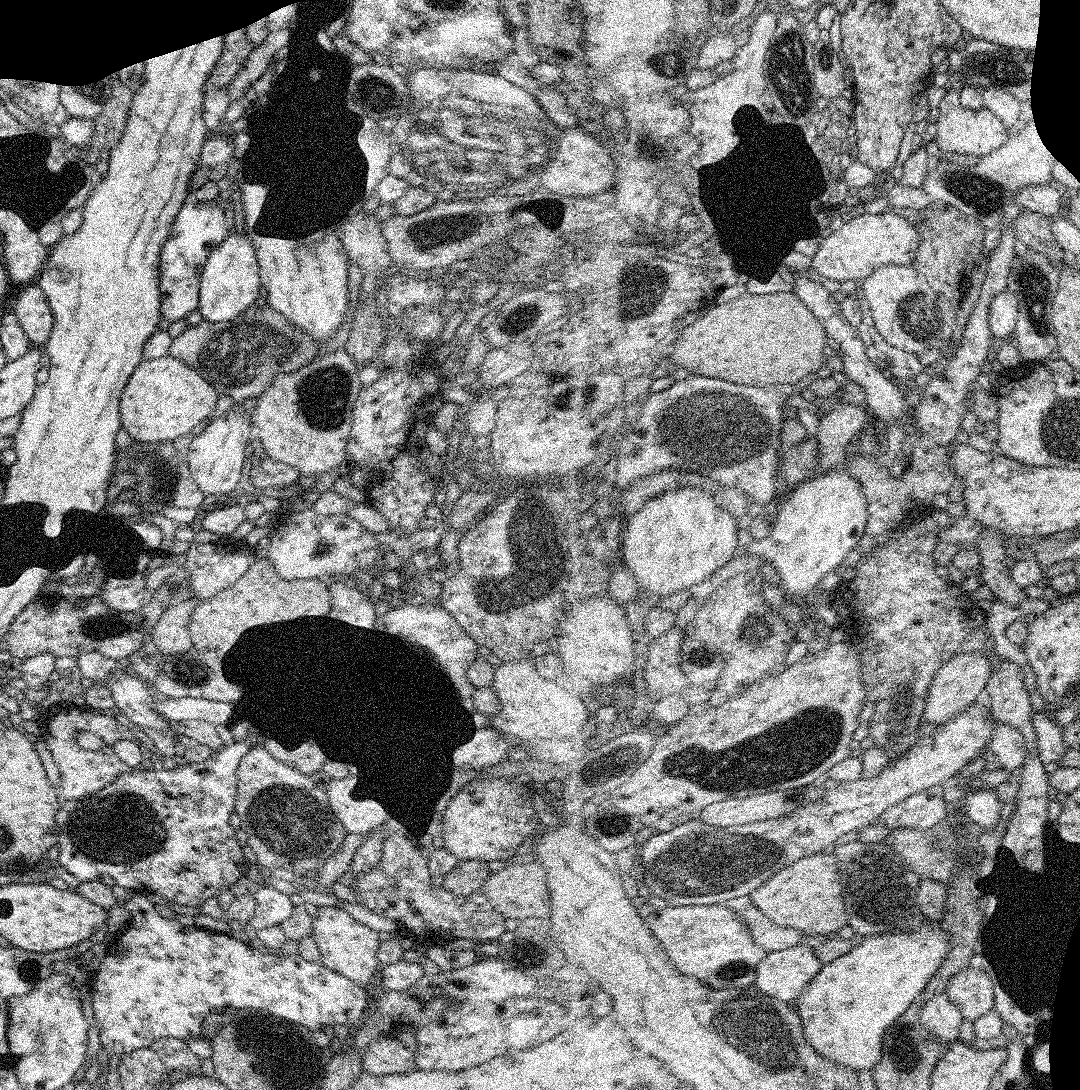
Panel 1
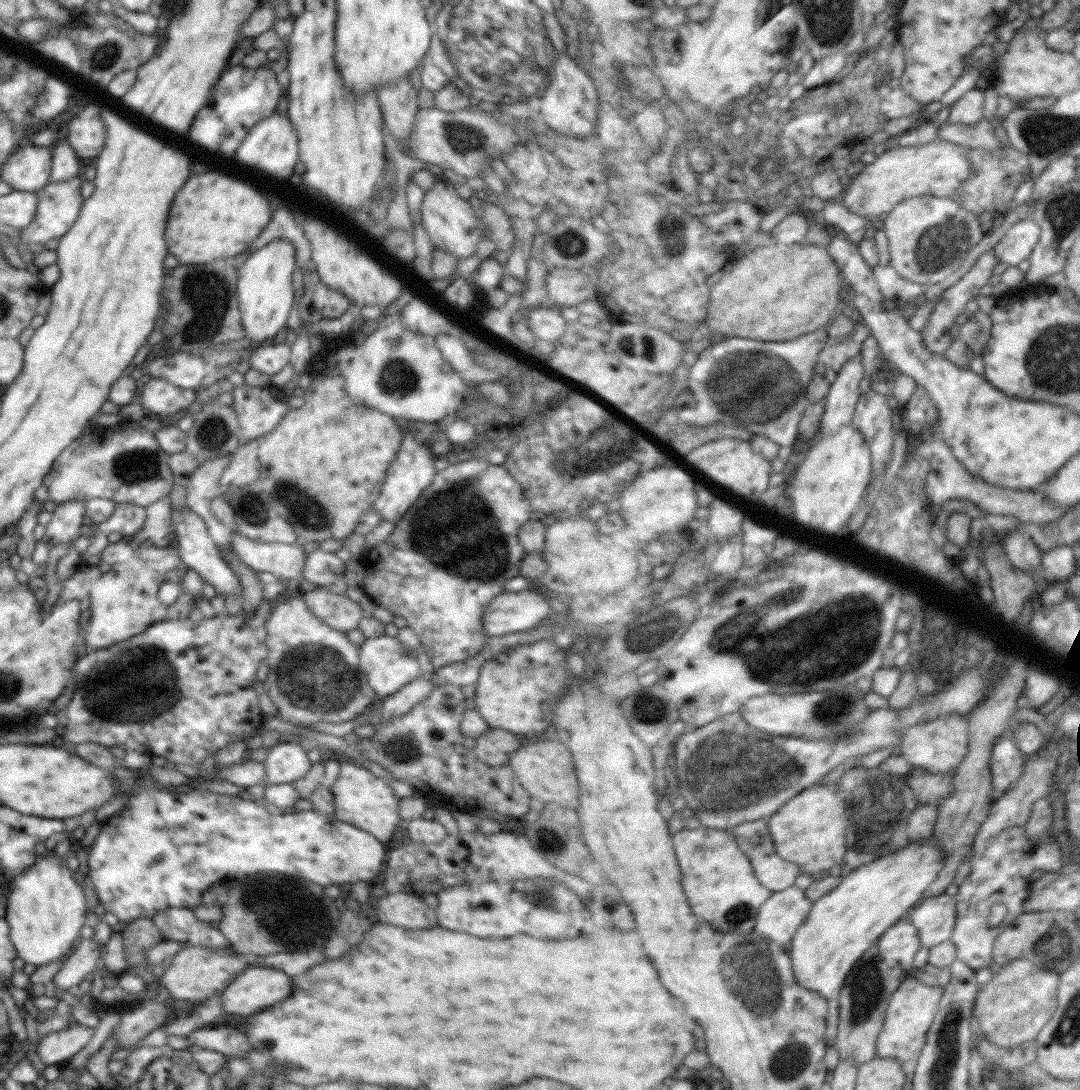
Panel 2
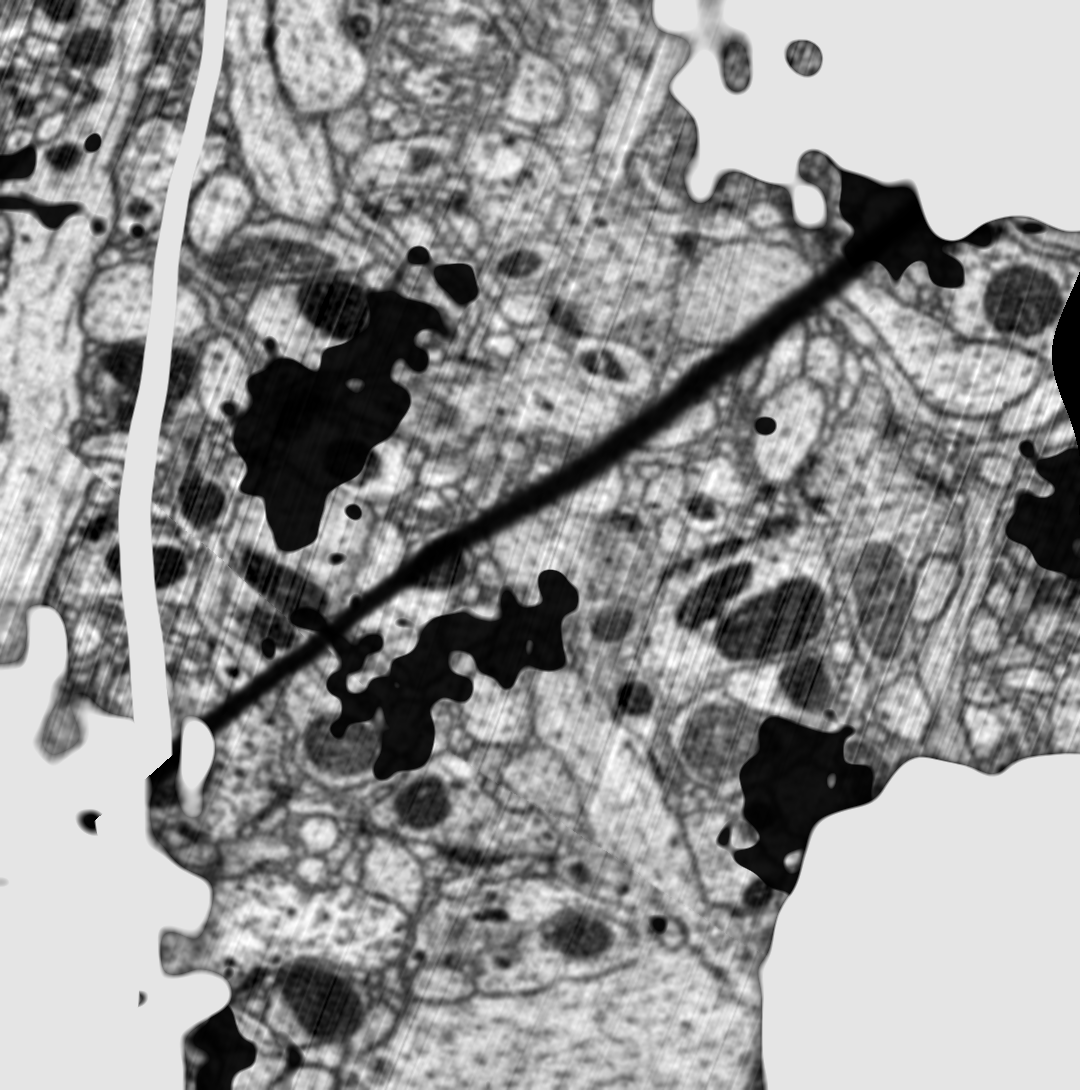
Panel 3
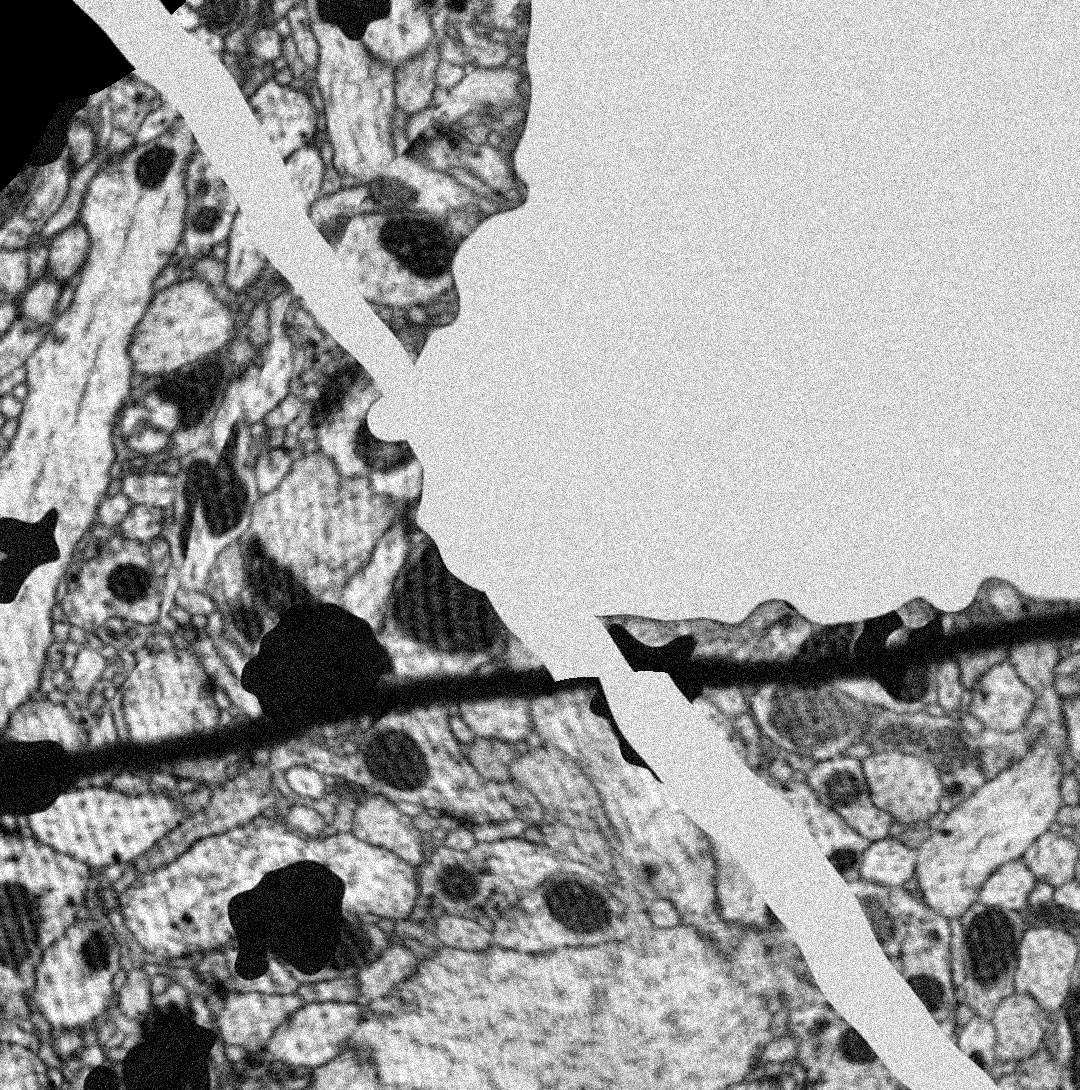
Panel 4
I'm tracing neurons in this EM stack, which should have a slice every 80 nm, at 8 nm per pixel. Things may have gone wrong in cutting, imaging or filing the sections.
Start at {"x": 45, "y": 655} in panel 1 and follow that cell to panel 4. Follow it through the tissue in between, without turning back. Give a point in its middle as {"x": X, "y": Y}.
{"x": 89, "y": 666}

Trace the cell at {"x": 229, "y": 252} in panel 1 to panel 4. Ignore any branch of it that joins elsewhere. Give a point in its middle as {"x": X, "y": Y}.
{"x": 299, "y": 181}

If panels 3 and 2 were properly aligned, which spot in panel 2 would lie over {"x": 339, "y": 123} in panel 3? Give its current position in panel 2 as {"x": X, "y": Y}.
{"x": 390, "y": 81}

